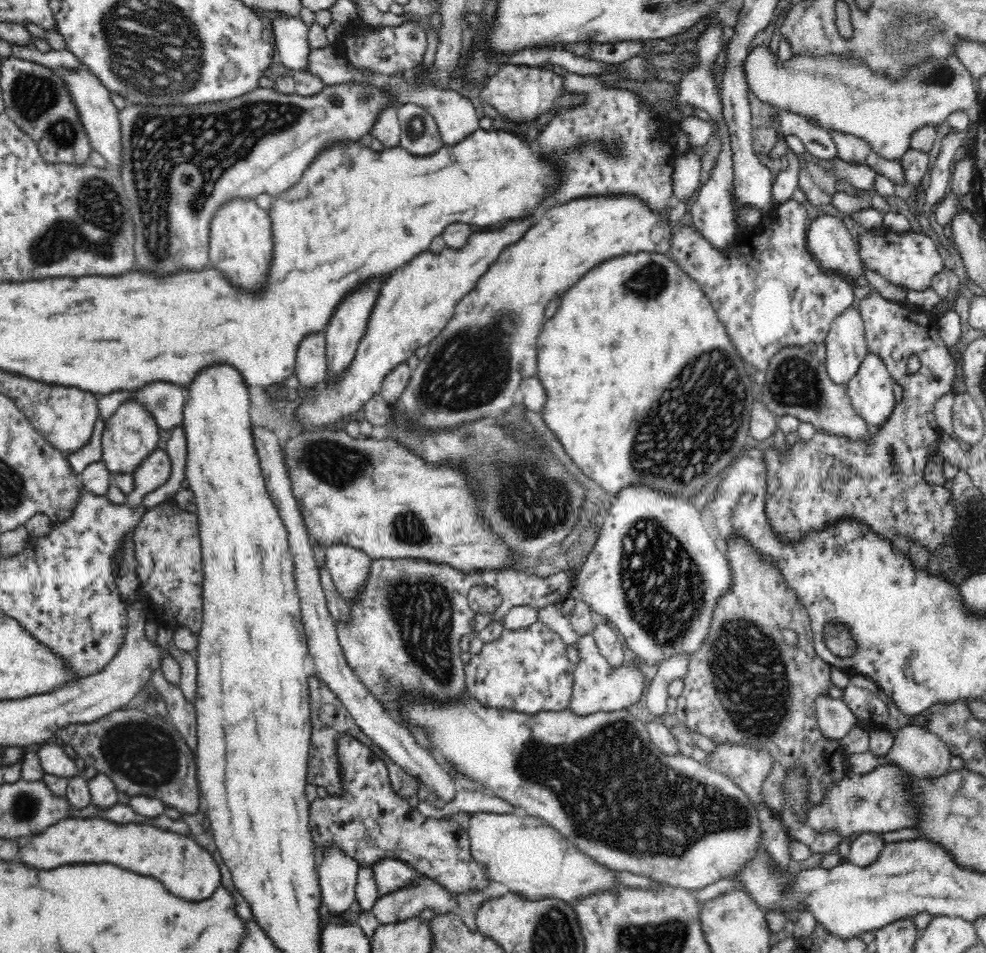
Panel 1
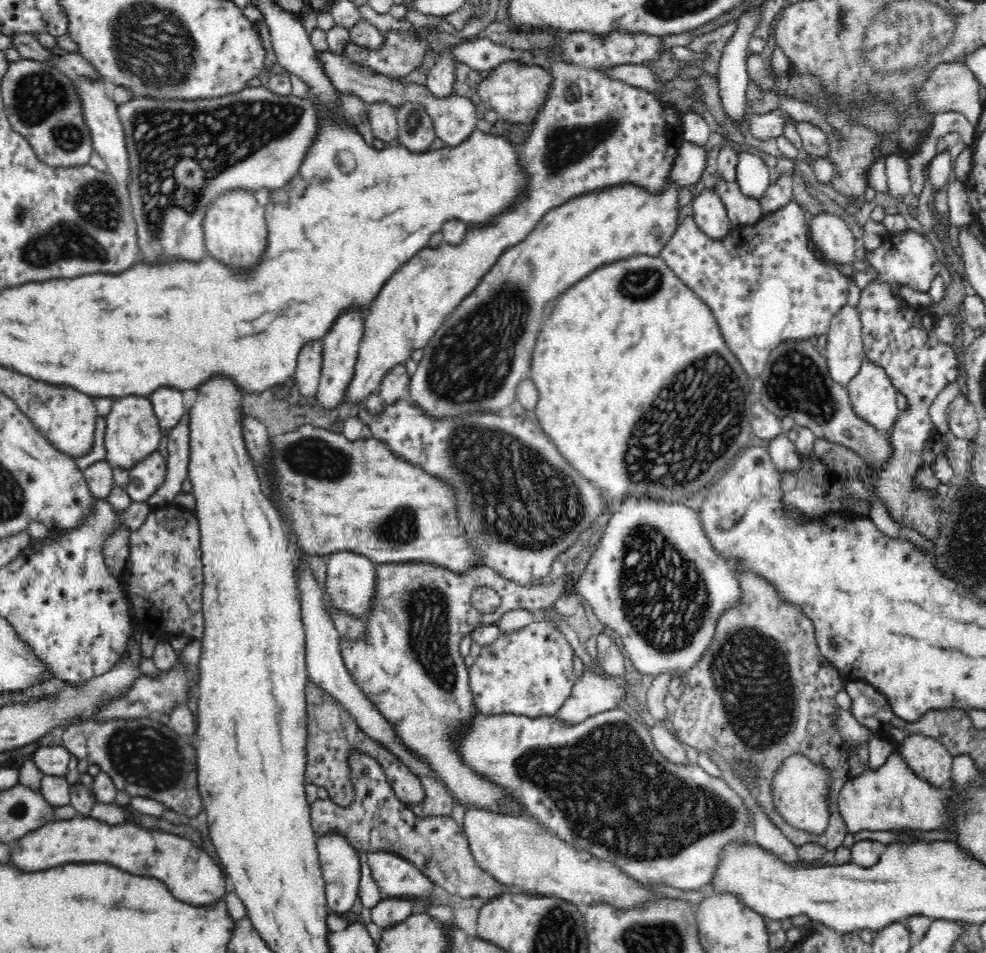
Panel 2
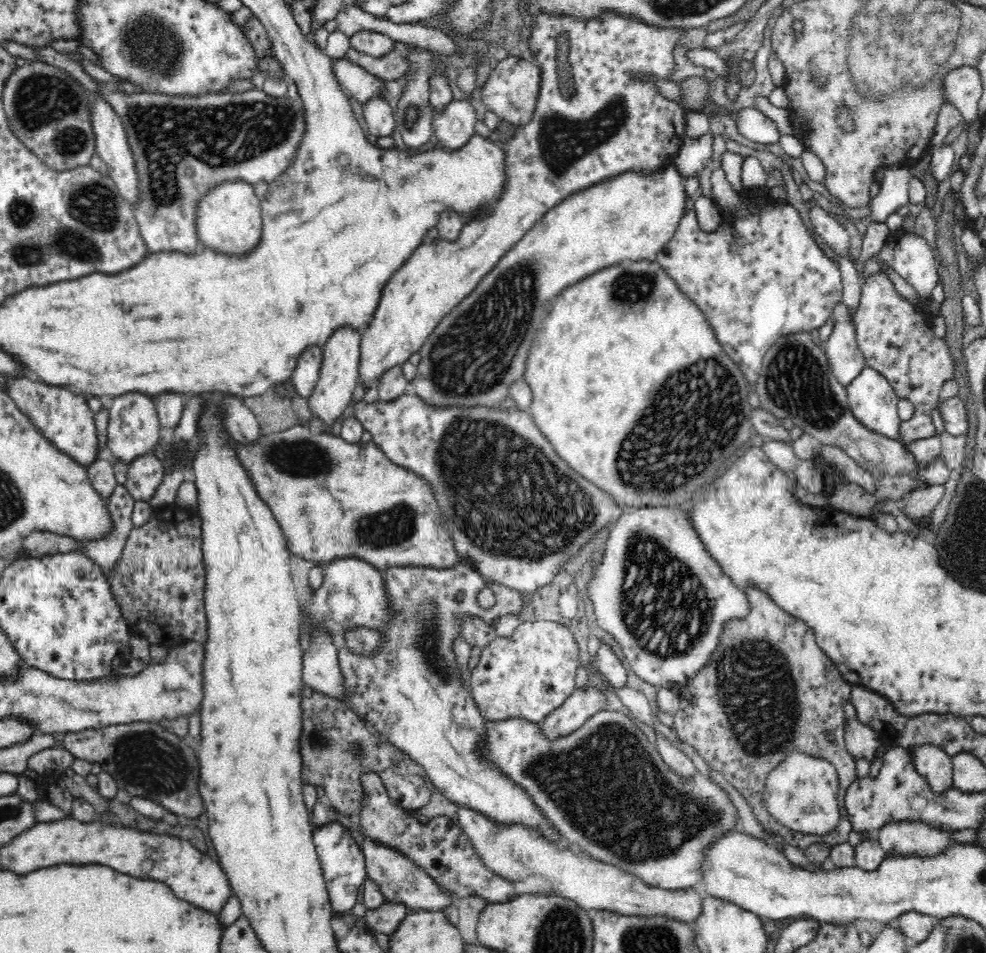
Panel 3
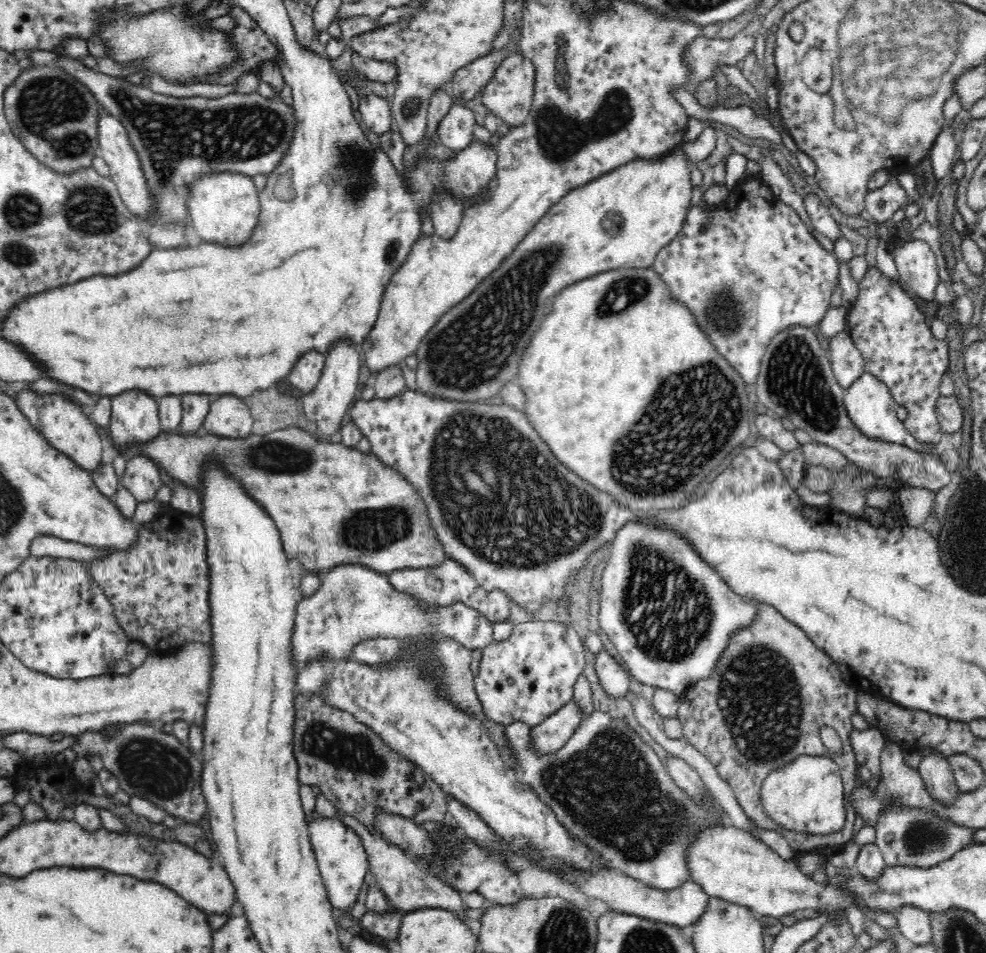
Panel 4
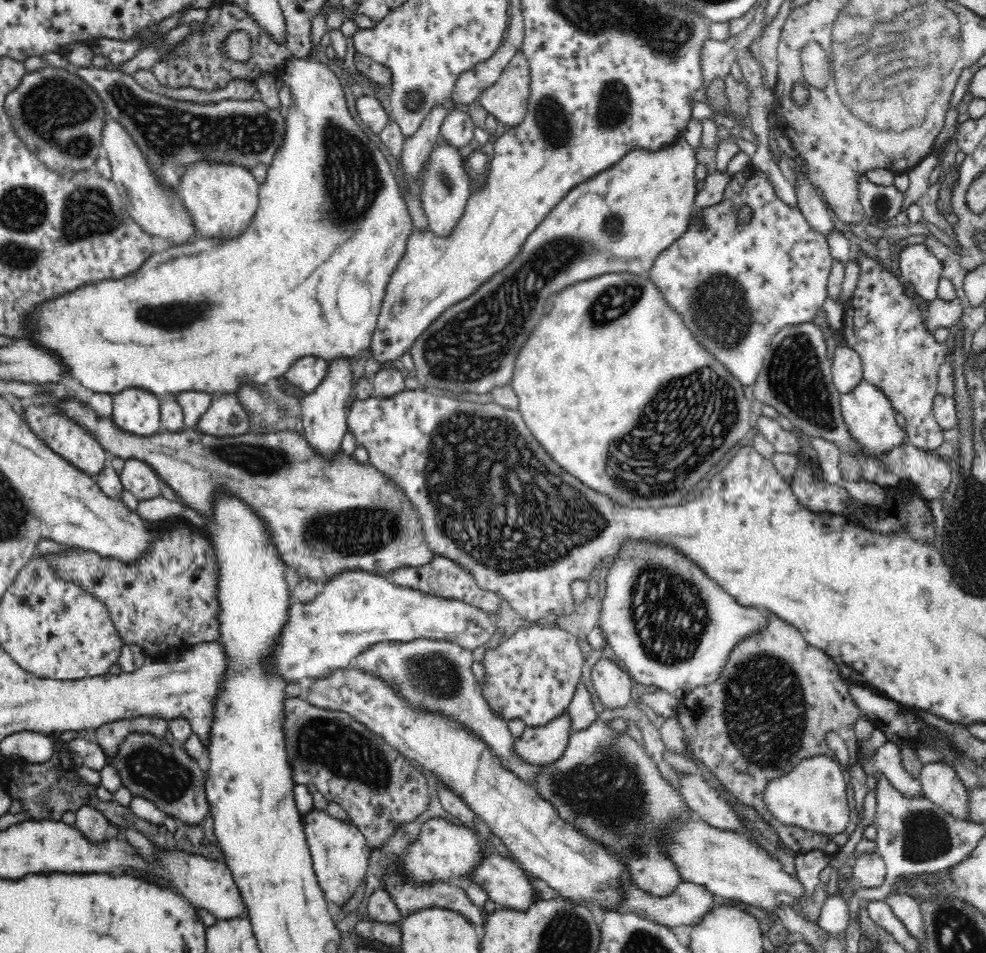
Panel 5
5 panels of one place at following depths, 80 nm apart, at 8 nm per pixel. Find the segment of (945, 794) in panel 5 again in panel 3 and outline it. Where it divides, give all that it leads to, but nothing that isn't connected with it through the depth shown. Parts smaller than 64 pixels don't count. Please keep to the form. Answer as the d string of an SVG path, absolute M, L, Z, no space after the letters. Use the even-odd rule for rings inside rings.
M934 744L910 747L910 760L922 779L934 791L943 791L953 786L952 757Z

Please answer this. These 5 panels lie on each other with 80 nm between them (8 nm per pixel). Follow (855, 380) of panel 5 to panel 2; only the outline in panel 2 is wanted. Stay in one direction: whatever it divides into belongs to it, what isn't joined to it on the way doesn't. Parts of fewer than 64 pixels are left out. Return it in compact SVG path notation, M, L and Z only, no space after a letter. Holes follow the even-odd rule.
M847 305L832 318L825 351L830 376L846 387L867 358L862 342L862 323L856 307Z

